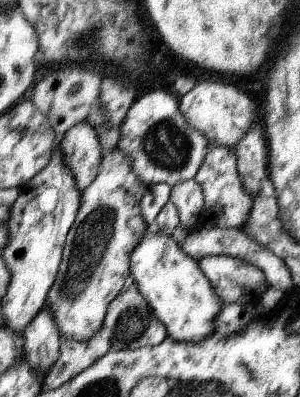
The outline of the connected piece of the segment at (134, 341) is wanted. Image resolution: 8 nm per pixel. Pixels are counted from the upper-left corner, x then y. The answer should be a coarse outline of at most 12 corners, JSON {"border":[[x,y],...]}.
{"border":[[133,282],[113,300],[104,326],[112,349],[170,340]]}

